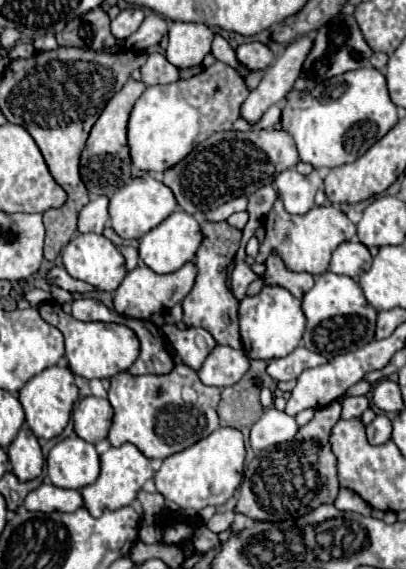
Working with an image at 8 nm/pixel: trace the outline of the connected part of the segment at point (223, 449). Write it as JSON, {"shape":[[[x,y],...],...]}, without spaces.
{"shape":[[[219,427],[215,433],[207,435],[199,443],[167,457],[161,469],[155,473],[155,487],[177,507],[189,513],[197,513],[207,505],[223,505],[235,495],[243,479],[243,461],[245,441],[241,431],[233,427]]]}

